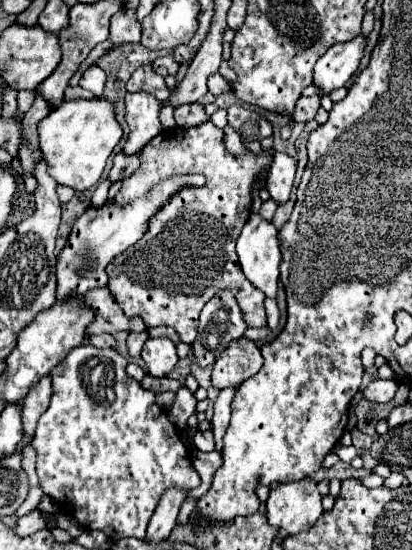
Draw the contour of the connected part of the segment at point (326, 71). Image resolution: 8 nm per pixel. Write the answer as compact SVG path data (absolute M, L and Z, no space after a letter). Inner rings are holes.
M358 35L342 45L334 45L324 53L314 67L314 85L324 91L344 87L344 83L356 73L366 51L366 35Z

